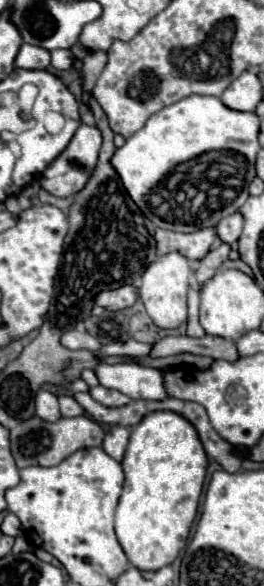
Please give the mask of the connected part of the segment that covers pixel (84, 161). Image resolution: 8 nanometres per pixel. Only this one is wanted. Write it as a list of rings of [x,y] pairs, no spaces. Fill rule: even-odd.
[[[82,123],[68,147],[42,173],[42,187],[56,197],[68,197],[80,191],[80,187],[84,187],[84,183],[88,181],[88,175],[92,175],[94,171],[100,145],[100,129]]]

